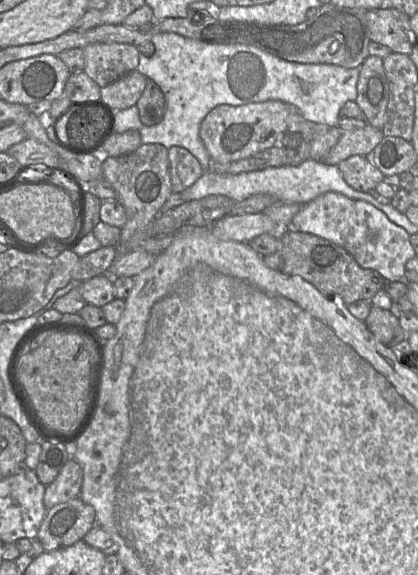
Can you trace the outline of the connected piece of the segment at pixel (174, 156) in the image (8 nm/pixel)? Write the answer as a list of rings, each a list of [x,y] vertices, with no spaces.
[[[169,148],[168,159],[172,193],[182,192],[192,186],[205,172],[199,161],[185,148]]]

